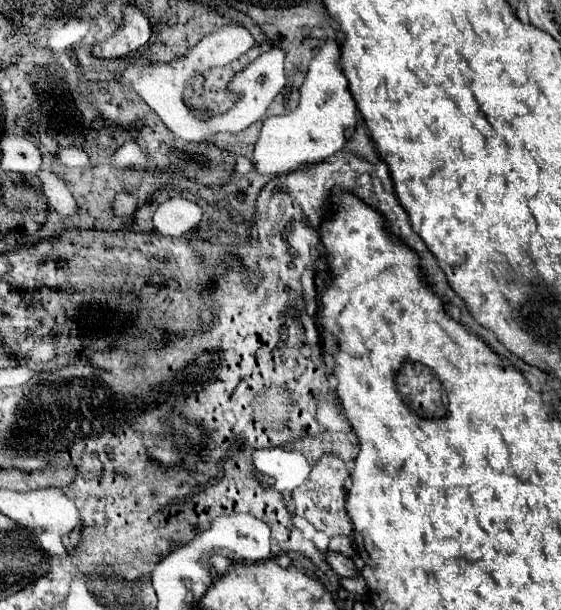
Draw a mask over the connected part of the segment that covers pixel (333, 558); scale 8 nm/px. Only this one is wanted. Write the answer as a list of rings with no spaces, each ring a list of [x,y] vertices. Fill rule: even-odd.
[[[326,552],[326,560],[328,560],[328,564],[332,566],[332,570],[334,570],[338,576],[342,576],[342,578],[356,578],[356,576],[360,576],[360,572],[356,570],[354,562],[352,562],[350,558],[342,556],[342,554]]]

